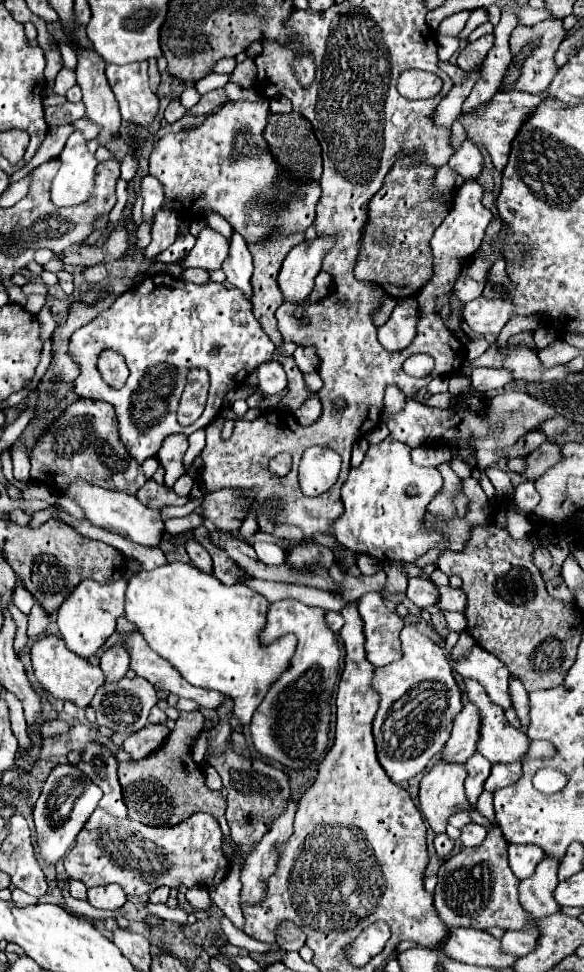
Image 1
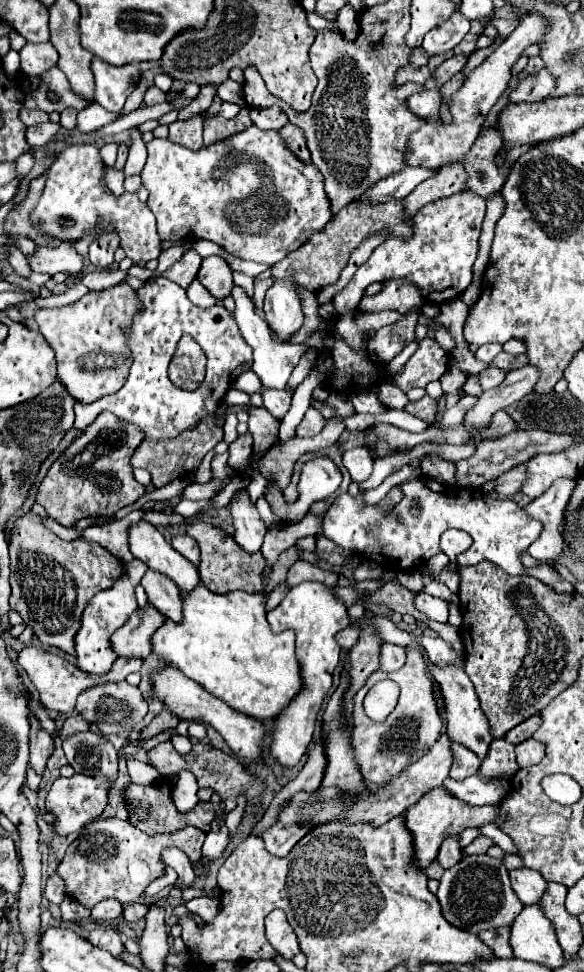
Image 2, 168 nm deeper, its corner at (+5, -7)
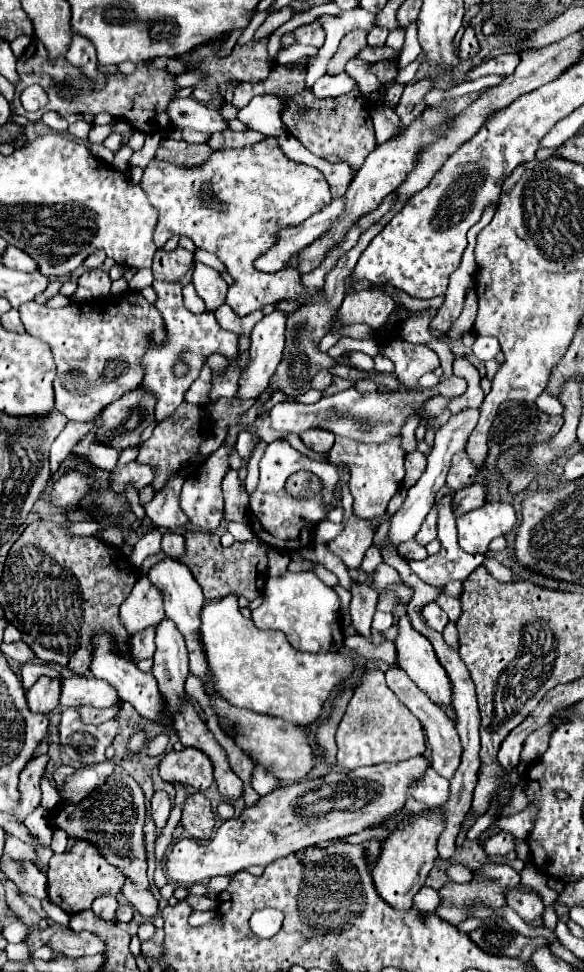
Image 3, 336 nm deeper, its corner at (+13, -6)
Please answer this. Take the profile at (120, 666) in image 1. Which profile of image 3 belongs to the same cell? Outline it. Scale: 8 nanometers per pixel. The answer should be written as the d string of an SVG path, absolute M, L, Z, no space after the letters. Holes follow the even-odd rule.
M148 577L138 579L130 597L120 605L120 623L130 635L136 635L158 625L162 619L164 607L160 591L148 581Z

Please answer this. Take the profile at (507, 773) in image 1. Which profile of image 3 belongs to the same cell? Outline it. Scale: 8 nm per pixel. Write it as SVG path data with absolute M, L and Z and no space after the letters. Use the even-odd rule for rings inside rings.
M432 767L424 775L424 779L410 789L410 797L422 801L432 807L444 807L450 799L450 781L440 777Z

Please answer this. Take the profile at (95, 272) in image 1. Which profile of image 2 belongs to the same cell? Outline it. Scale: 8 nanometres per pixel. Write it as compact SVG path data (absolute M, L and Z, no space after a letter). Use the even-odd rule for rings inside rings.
M108 268L108 270L94 270L94 272L86 274L82 278L82 284L88 286L90 290L104 290L104 288L112 288L112 286L124 282L124 278L126 278L126 272Z

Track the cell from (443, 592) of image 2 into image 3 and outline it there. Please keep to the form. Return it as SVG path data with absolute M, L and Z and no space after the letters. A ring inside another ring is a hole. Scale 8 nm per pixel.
M438 595L436 597L436 603L446 611L446 615L450 617L450 621L456 621L460 617L460 601L456 597L450 597L450 595Z

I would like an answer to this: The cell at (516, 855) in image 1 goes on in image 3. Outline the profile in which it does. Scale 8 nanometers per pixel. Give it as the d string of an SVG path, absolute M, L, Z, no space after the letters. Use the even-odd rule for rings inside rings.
M520 885L506 889L506 901L508 907L512 907L526 923L536 921L536 925L542 925L542 899L534 891L524 891Z

